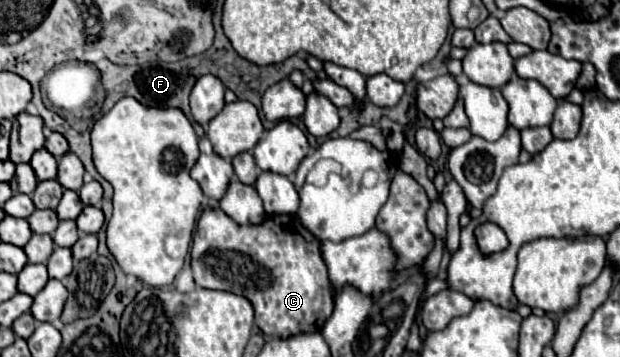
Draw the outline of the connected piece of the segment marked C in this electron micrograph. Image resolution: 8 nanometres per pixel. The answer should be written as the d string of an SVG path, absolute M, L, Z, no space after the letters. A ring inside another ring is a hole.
M205 209L197 221L191 245L191 269L199 287L223 289L247 297L255 307L255 325L269 337L321 331L335 307L335 293L321 257L321 241L301 225L297 215L267 215L259 225L239 225L221 209Z

